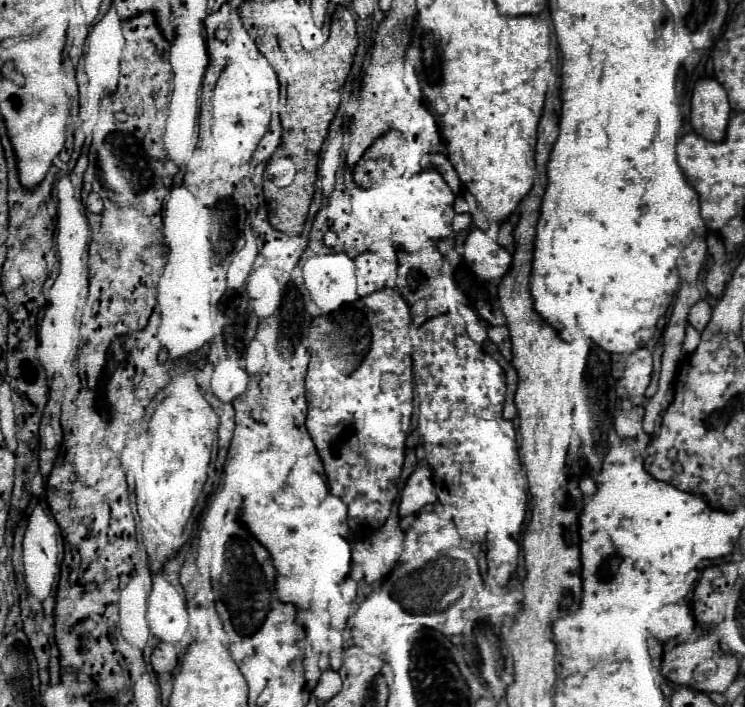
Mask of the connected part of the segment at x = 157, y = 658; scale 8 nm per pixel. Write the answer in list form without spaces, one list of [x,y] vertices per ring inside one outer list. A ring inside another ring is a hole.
[[[158,644],[152,652],[152,670],[156,674],[166,674],[170,670],[174,670],[176,666],[176,652],[172,648],[172,644]]]

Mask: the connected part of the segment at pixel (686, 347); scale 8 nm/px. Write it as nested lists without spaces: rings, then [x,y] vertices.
[[[688,325],[686,327],[685,340],[682,345],[682,352],[685,355],[691,354],[694,352],[694,348],[698,346],[701,340],[701,333],[698,332],[694,327]]]

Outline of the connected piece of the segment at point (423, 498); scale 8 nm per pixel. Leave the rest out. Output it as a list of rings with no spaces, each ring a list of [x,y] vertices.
[[[424,466],[416,468],[416,472],[410,476],[402,490],[402,500],[400,500],[400,516],[408,516],[418,512],[424,504],[436,502],[436,486],[432,482],[432,472]]]

